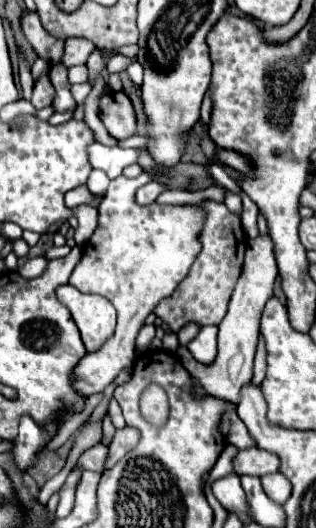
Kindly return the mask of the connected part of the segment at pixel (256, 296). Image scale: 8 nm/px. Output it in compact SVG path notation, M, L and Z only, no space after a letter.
M258 236L250 240L246 258L244 258L244 270L242 276L236 284L236 290L230 300L228 314L220 322L220 336L218 336L218 356L212 364L200 364L196 360L188 358L188 348L180 346L176 350L180 362L184 368L196 378L204 390L212 396L220 396L224 400L232 400L238 404L240 388L252 380L252 366L254 366L254 352L256 352L256 342L258 342L258 330L260 330L260 314L264 310L264 304L272 298L272 288L274 288L274 278L278 276L274 252L272 252L272 240L270 236Z

